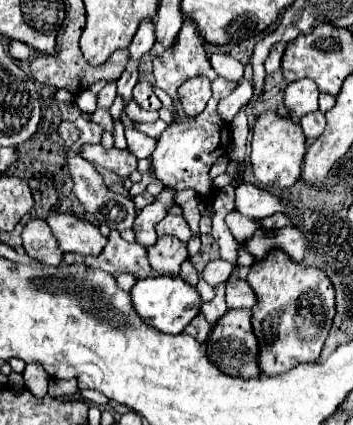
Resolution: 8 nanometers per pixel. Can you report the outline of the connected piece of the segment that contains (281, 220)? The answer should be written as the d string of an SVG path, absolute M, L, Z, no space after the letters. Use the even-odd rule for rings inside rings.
M276 213L273 216L259 219L261 227L264 229L282 228L293 226L293 223L282 213Z

